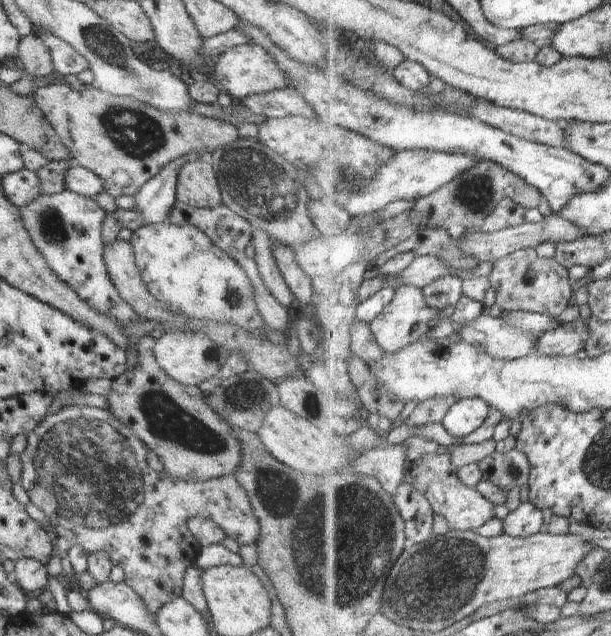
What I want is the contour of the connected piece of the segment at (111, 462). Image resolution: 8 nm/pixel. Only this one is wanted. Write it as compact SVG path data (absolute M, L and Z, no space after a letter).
M69 405L62 407L53 414L48 414L29 434L26 434L27 446L25 450L20 454L22 460L22 480L21 484L25 488L30 501L43 510L45 516L49 518L53 528L57 532L57 535L63 536L69 542L69 544L79 545L84 548L87 554L91 554L97 551L105 551L109 555L111 562L114 565L121 566L124 570L125 581L145 603L148 611L155 615L156 612L168 602L175 600L177 597L182 596L183 577L185 570L196 562L196 556L200 552L200 544L198 540L190 533L187 521L191 517L195 517L195 514L199 514L199 517L207 517L209 520L215 522L215 524L223 524L223 532L229 538L233 538L240 545L253 545L255 540L258 539L260 533L259 523L256 522L254 514L243 490L243 487L235 480L235 477L231 475L220 476L219 478L212 478L206 481L202 480L190 480L184 481L176 476L171 476L167 471L155 471L147 463L147 456L149 450L142 443L142 440L137 438L136 434L124 424L108 409L100 409L97 407L87 405Z

